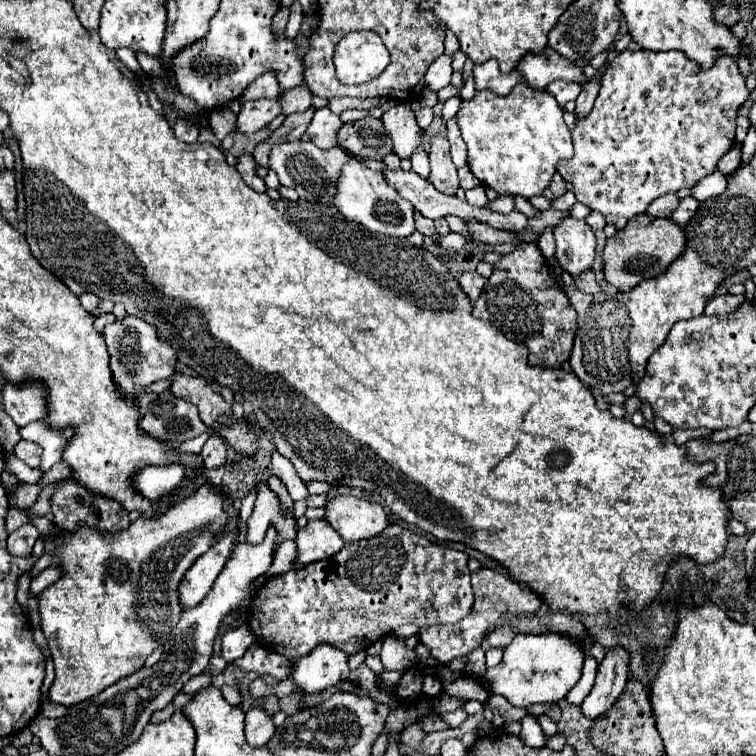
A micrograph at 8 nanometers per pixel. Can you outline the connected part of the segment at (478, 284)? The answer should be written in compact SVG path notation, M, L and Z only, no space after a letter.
M473 271L473 273L463 273L461 279L459 279L459 285L461 285L463 291L469 295L471 301L477 301L477 297L479 297L481 291L483 291L485 281L487 281L485 277L481 277L481 275L477 275L477 273Z

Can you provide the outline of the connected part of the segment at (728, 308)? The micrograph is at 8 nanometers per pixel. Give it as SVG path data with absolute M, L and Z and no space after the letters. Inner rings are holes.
M723 295L723 297L711 299L707 303L705 315L727 315L727 313L733 313L743 301L745 301L743 295Z

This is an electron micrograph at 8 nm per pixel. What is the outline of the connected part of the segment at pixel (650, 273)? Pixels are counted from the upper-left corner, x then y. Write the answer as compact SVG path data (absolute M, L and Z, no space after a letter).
M651 215L633 217L629 225L617 231L605 245L603 259L605 259L605 277L611 285L619 291L629 291L645 279L659 277L667 271L667 267L685 251L685 231L679 225L673 225L669 219L659 219Z

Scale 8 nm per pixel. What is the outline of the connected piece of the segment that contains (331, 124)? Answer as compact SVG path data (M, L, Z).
M317 109L313 121L307 127L307 133L311 137L311 141L317 147L341 147L337 141L337 131L341 129L343 121L331 113L329 109Z

